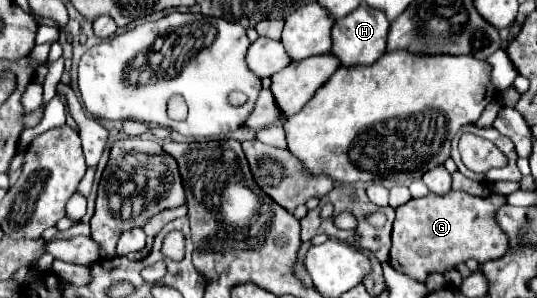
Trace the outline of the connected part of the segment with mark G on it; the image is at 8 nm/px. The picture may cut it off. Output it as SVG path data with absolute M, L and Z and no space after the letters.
M451 190L449 194L437 196L429 194L419 200L409 200L407 204L399 206L399 216L393 222L393 246L391 246L391 266L397 272L403 272L419 282L425 282L429 274L433 272L445 272L469 258L475 258L479 264L485 264L487 260L495 260L503 254L507 254L507 234L499 228L495 220L495 212L505 204L505 196L491 194L487 198L477 198L465 192Z

